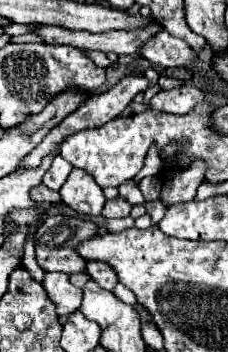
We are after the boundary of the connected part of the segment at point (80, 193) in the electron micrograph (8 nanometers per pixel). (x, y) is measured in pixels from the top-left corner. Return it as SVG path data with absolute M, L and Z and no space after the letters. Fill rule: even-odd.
M72 168L68 180L60 188L60 196L62 202L70 206L74 212L90 214L90 216L100 214L106 202L102 188L94 182L94 176L78 168Z

